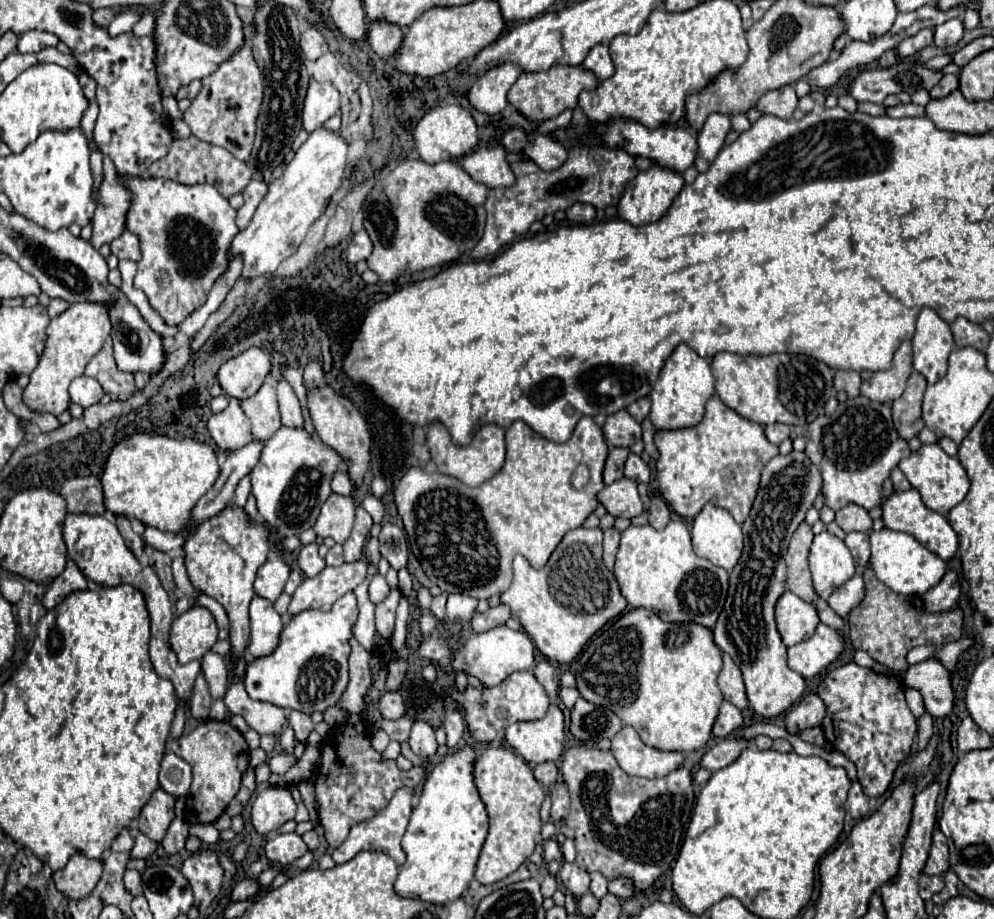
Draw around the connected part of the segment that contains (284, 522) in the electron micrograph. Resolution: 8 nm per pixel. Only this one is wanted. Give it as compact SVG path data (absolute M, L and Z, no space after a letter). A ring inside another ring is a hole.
M281 427L269 441L265 441L261 459L251 471L251 493L257 499L257 507L265 523L285 537L299 535L313 527L321 505L331 495L331 479L341 465L341 455L321 439L309 435L303 427Z

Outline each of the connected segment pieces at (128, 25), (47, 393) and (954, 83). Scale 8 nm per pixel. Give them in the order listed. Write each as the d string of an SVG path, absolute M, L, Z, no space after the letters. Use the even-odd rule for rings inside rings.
M131 9L131 11L125 11L125 13L117 15L117 17L111 21L111 25L107 27L107 33L109 33L111 37L117 37L117 35L121 35L121 33L129 33L139 19L141 19L141 15L139 15L137 11L133 11L133 9Z
M73 303L65 313L51 319L47 327L47 347L43 351L43 359L31 373L29 385L23 389L23 401L31 409L39 413L53 413L55 417L63 413L69 405L69 383L75 377L81 377L85 371L85 365L91 361L91 357L101 349L105 339L111 333L111 321L109 321L109 305L105 303Z
M943 75L941 81L929 91L933 99L941 99L945 95L949 95L951 91L955 91L959 87L959 77L957 75Z

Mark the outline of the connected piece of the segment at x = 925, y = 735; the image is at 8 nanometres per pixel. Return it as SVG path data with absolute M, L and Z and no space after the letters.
M929 713L921 715L917 719L917 725L919 725L919 737L917 737L917 749L923 749L929 741L929 737L933 735L933 718Z

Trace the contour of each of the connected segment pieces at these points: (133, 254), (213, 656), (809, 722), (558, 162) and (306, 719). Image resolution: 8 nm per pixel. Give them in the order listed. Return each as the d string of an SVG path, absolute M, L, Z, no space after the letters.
M125 231L121 237L117 237L115 241L111 241L109 247L111 247L111 253L117 255L119 259L133 259L133 261L141 259L139 237L135 233Z
M209 651L203 657L203 675L205 675L207 683L209 683L211 697L213 699L223 697L225 689L229 685L229 675L227 675L227 665L225 665L223 655L219 655L215 651Z
M809 693L799 703L795 703L791 711L785 715L785 727L789 733L799 733L803 729L819 727L823 717L825 717L825 703L817 693Z
M533 133L529 137L523 153L533 163L537 163L543 171L559 169L567 159L567 149L559 141L551 139L549 135L541 135L541 133Z
M291 711L289 713L289 725L293 727L293 731L295 731L295 739L297 741L301 741L301 743L305 743L305 739L307 739L307 735L313 731L313 721L311 721L311 717L309 715L305 715L305 713L301 713L301 711Z

